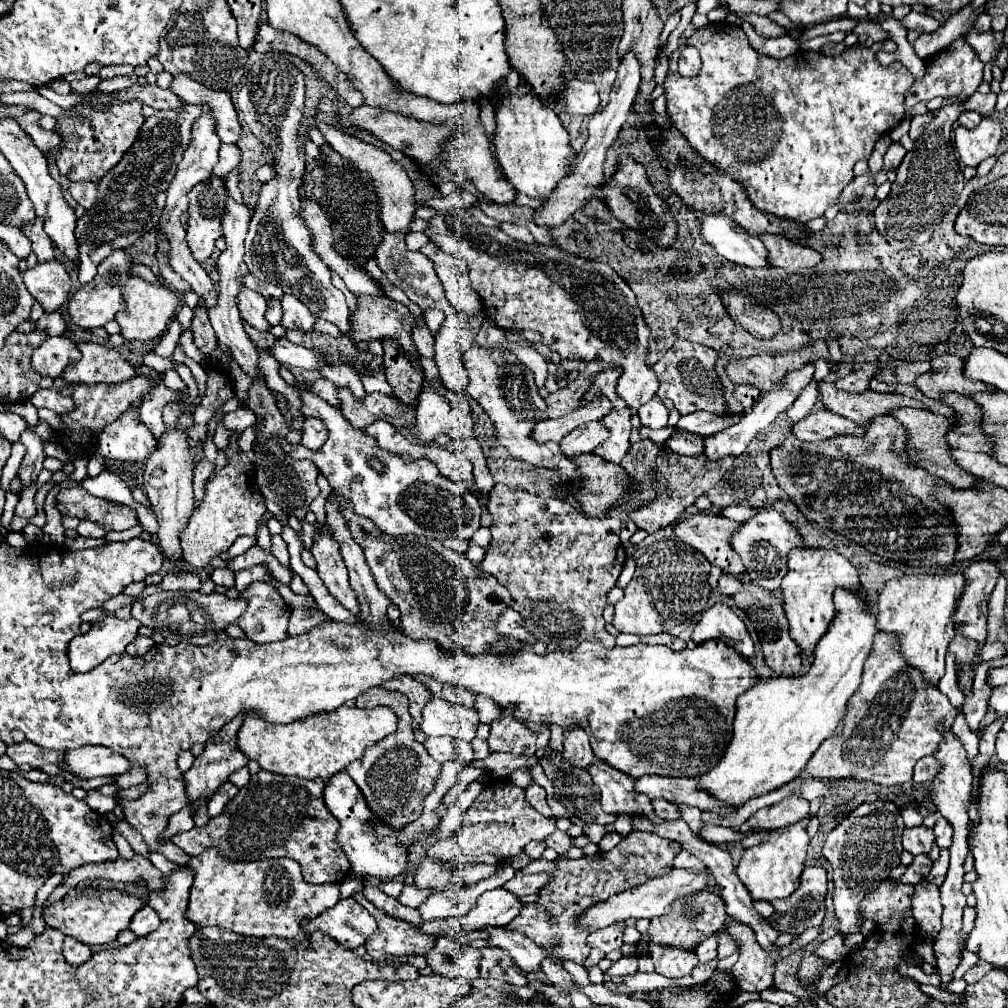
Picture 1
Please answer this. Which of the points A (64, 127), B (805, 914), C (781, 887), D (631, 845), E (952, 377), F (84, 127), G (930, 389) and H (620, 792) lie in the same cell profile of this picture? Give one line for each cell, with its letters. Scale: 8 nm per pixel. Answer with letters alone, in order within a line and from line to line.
A F
B
C
D
E G
H

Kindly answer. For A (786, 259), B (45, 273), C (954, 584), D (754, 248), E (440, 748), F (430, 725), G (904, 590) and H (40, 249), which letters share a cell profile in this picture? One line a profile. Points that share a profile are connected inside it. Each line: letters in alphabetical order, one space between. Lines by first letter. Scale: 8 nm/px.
A
B
C G
D
E
F
H

